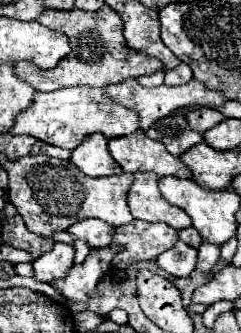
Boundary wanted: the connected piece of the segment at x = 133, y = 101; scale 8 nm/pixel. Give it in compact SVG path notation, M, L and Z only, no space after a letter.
M127 79L127 81L121 81L117 85L109 85L105 87L107 95L121 103L123 107L131 107L139 113L141 117L141 129L147 131L157 119L163 119L167 115L171 115L173 111L177 109L193 109L193 107L211 107L211 109L219 109L221 105L225 105L225 93L223 91L213 91L209 87L205 87L205 83L197 81L197 79L191 79L189 83L183 83L183 85L175 85L175 87L169 87L169 85L159 85L159 87L141 87L135 79Z

